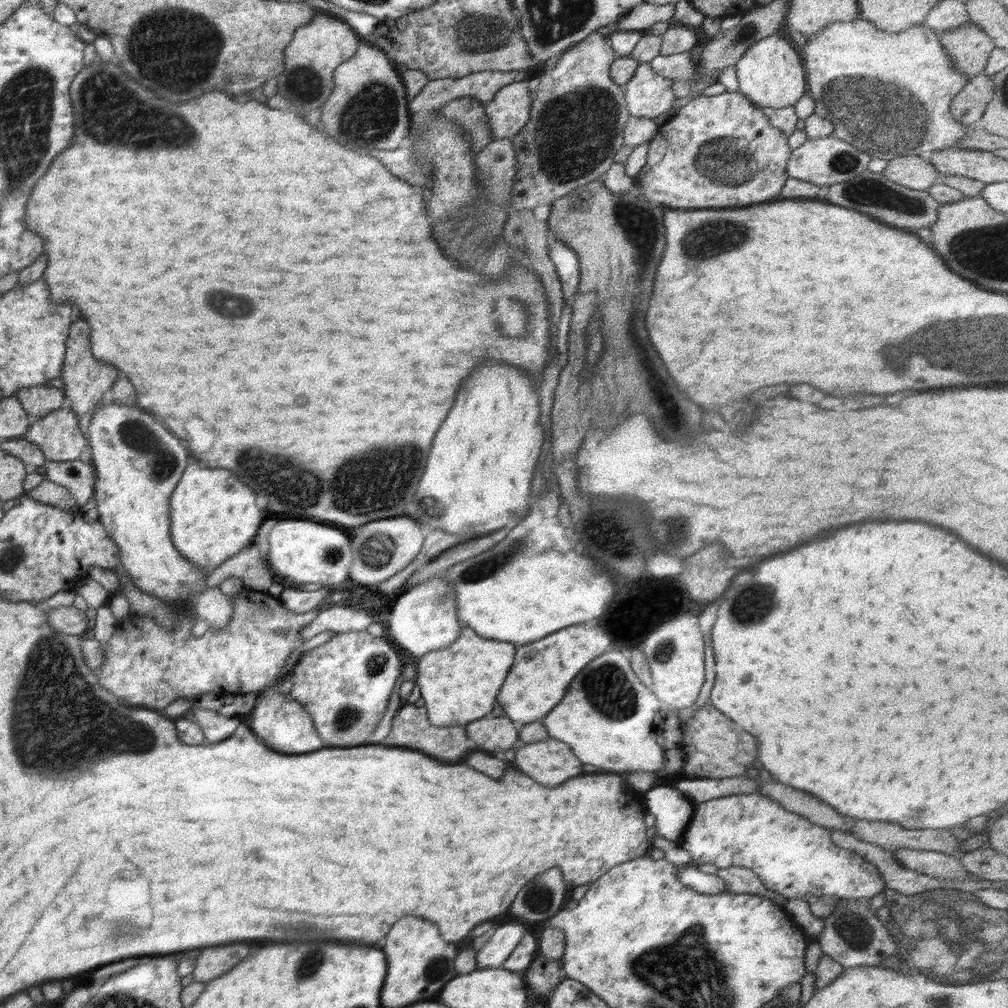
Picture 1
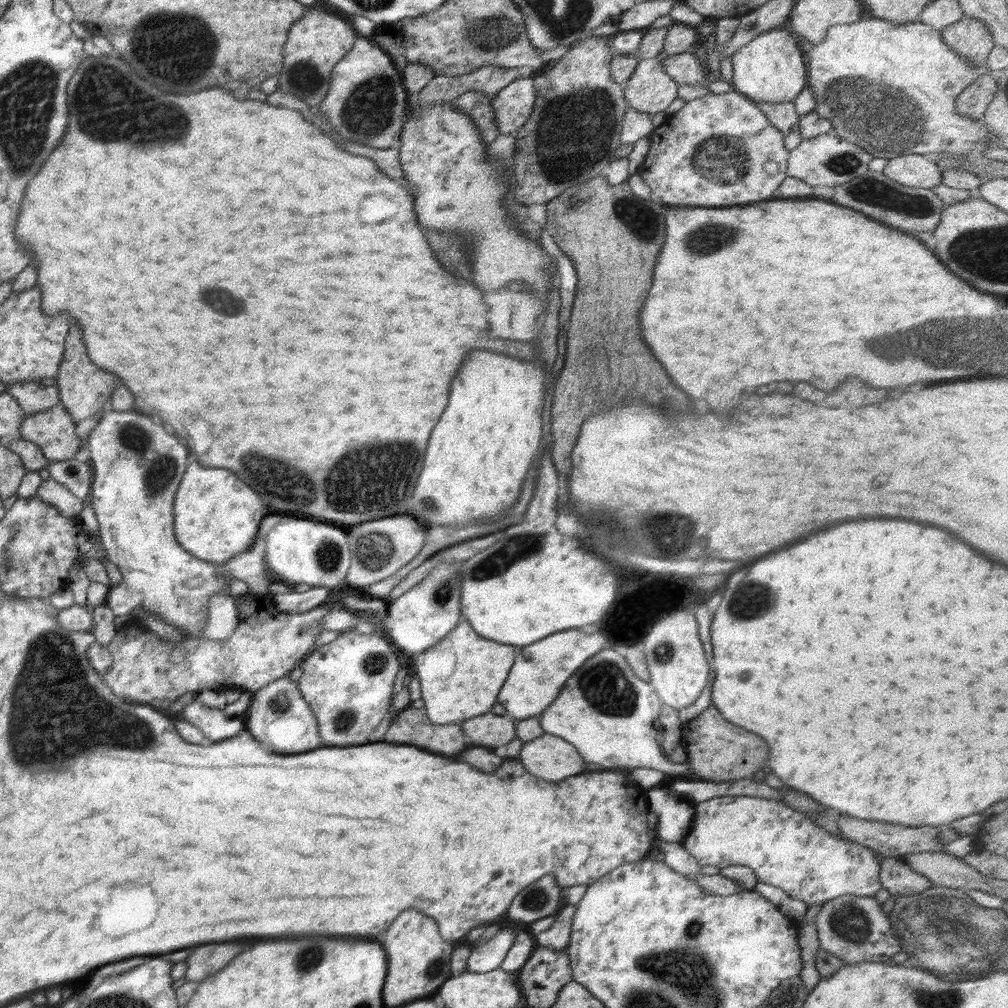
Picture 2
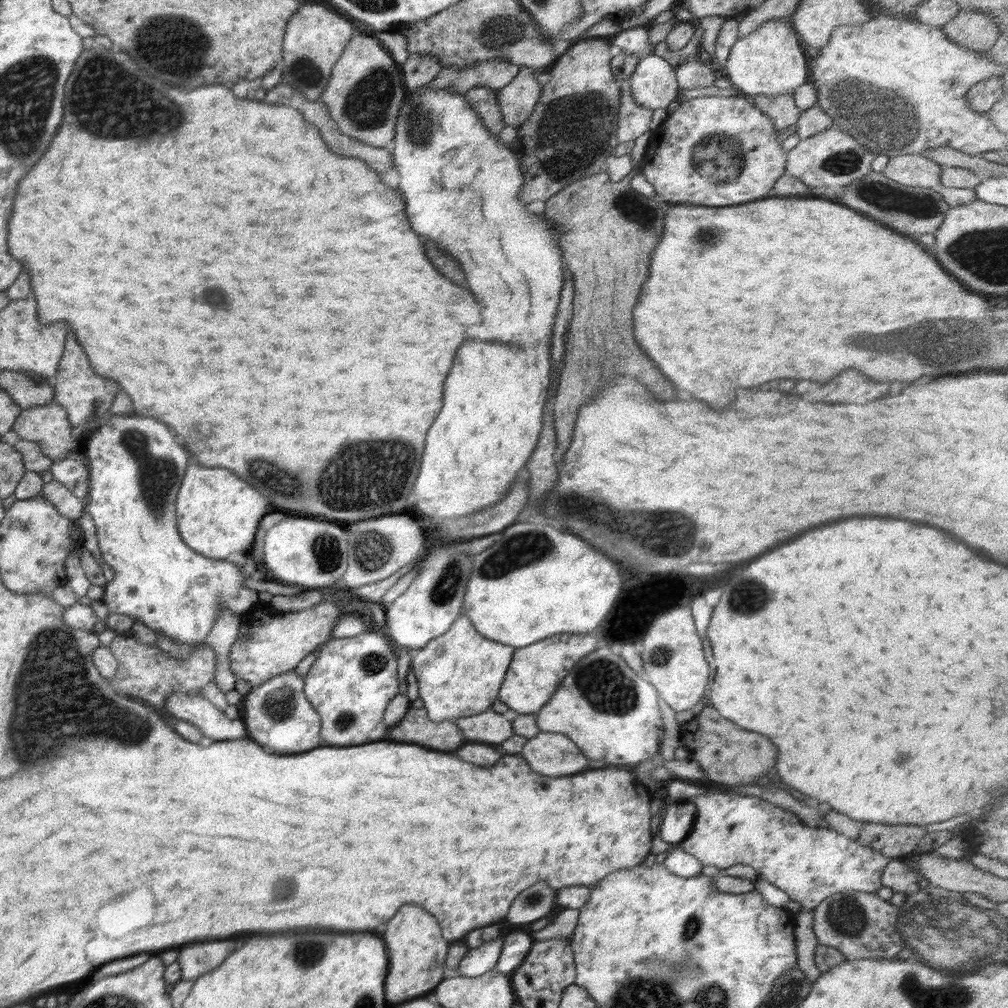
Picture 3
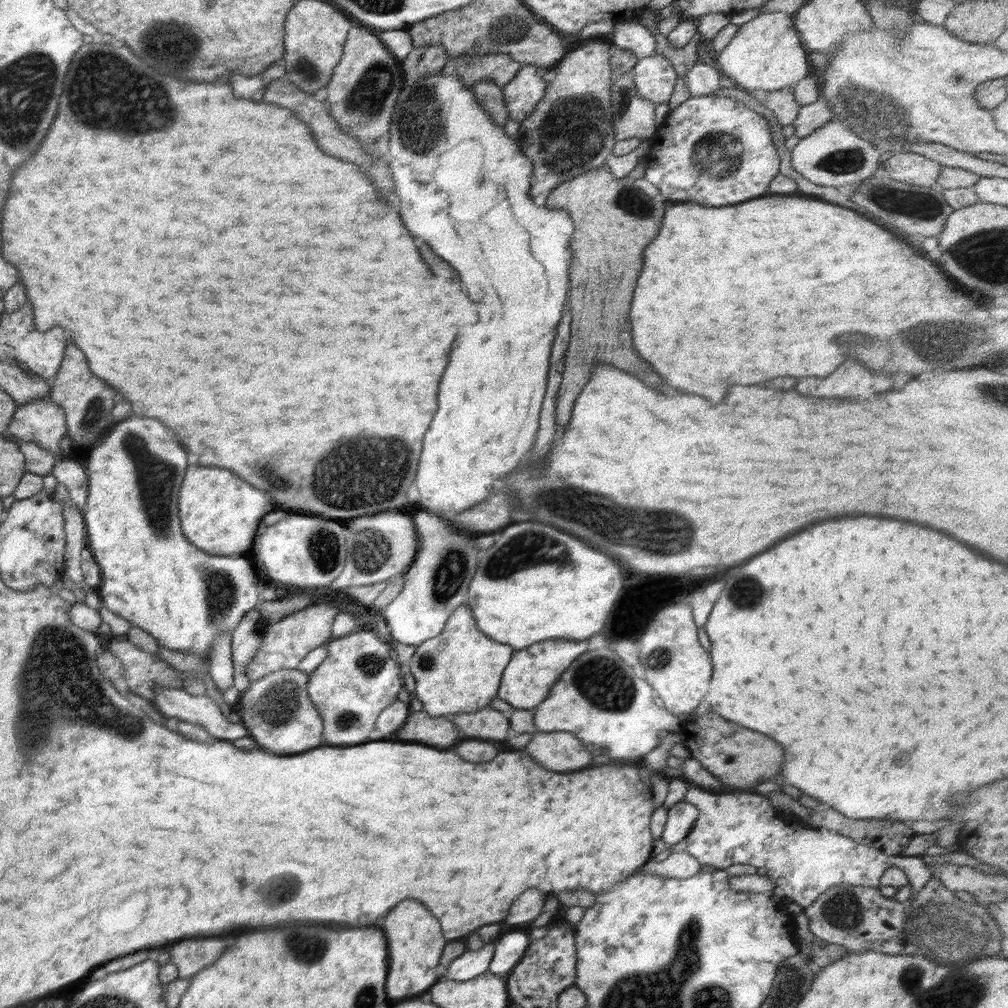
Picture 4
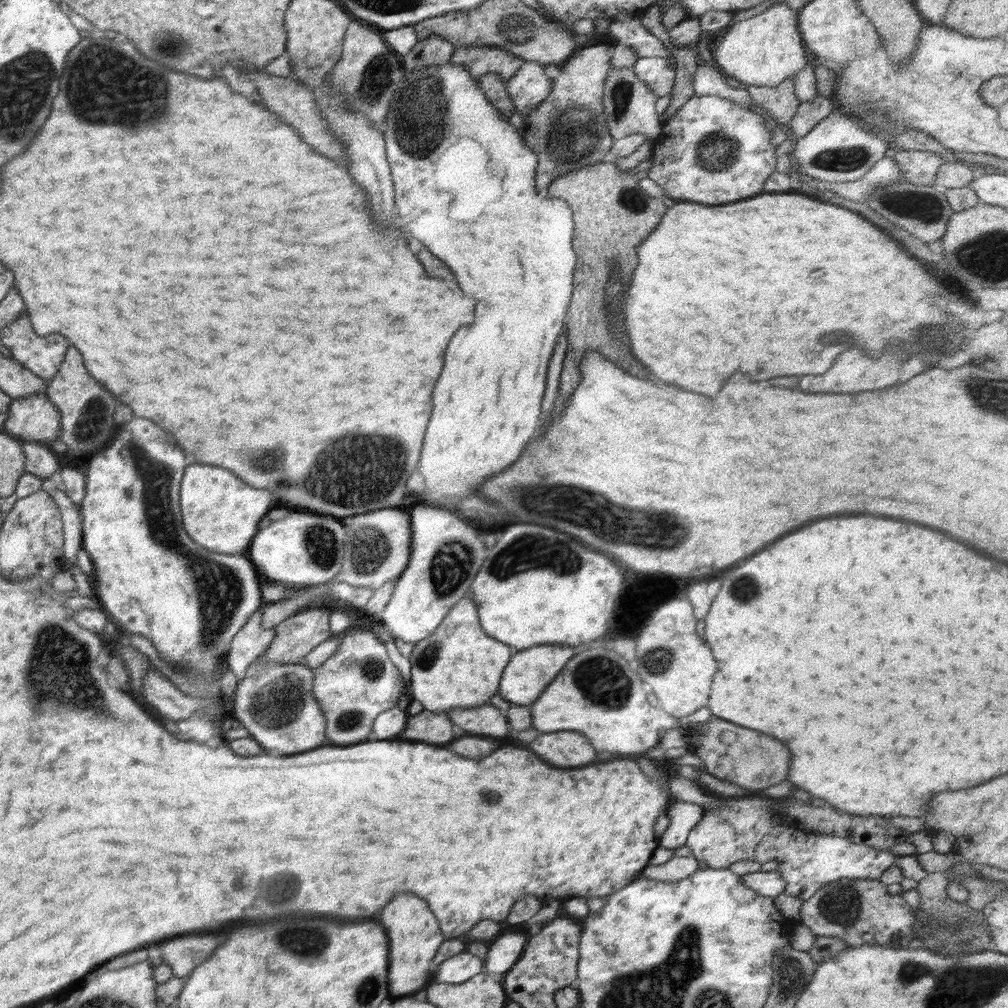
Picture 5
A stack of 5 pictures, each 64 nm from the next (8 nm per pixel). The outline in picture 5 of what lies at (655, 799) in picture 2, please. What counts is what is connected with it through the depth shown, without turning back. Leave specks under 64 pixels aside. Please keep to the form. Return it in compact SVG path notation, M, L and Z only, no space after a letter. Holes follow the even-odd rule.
M677 800L676 804L668 809L667 817L670 819L670 823L659 838L659 846L676 852L678 847L686 844L686 836L698 824L702 815L703 808L700 804Z

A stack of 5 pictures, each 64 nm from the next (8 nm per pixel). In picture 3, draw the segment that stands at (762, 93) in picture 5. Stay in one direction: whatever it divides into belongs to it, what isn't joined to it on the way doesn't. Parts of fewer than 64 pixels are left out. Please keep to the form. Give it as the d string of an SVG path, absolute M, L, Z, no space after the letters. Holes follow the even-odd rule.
M790 94L758 95L751 99L756 107L773 120L775 128L781 132L785 132L788 126L796 124L801 114L801 110L796 106L795 100Z

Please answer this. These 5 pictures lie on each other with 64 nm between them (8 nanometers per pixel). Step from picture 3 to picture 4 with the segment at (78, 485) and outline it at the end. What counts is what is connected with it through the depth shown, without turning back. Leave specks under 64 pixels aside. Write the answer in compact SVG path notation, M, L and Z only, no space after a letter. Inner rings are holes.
M67 454L57 460L55 470L51 473L58 478L58 483L62 483L69 491L76 507L83 510L87 502L88 475L81 463Z

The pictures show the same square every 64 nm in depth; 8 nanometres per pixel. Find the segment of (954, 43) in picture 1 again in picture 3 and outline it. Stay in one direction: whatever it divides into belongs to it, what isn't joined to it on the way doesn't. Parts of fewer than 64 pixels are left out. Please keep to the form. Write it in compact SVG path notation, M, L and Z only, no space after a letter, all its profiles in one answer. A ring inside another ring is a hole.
M981 11L961 12L941 27L942 33L957 46L976 55L986 55L997 42L999 31L997 21Z

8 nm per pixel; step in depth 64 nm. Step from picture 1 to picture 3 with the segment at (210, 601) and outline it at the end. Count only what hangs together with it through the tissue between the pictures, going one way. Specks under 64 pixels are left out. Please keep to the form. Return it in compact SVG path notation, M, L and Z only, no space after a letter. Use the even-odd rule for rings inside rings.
M224 609L222 613L216 615L216 621L210 633L206 635L206 644L214 648L216 651L216 676L214 676L214 684L224 693L234 690L235 676L230 670L230 647L234 643L241 628L241 615L230 609Z

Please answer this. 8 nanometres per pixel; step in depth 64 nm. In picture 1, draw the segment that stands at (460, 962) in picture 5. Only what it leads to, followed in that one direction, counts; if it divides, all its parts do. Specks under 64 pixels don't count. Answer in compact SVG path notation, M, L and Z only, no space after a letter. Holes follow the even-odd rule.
M517 920L507 921L506 924L495 927L490 940L476 952L477 970L501 967L512 950L520 944L526 932L531 932L531 925L518 924Z

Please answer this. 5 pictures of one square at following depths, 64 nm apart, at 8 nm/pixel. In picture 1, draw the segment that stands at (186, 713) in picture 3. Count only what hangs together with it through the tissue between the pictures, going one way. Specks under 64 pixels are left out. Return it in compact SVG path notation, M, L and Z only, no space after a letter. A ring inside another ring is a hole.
M190 708L186 718L200 725L209 744L224 741L230 736L236 736L236 729L240 724L239 717L226 717L218 711L204 708Z

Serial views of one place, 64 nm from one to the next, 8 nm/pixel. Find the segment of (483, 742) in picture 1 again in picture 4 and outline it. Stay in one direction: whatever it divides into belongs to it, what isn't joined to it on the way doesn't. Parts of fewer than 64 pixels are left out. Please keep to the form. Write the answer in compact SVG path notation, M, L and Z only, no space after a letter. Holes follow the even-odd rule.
M491 706L476 712L454 714L452 722L462 732L463 737L481 739L482 741L496 740L506 742L508 728L511 727L508 715Z

